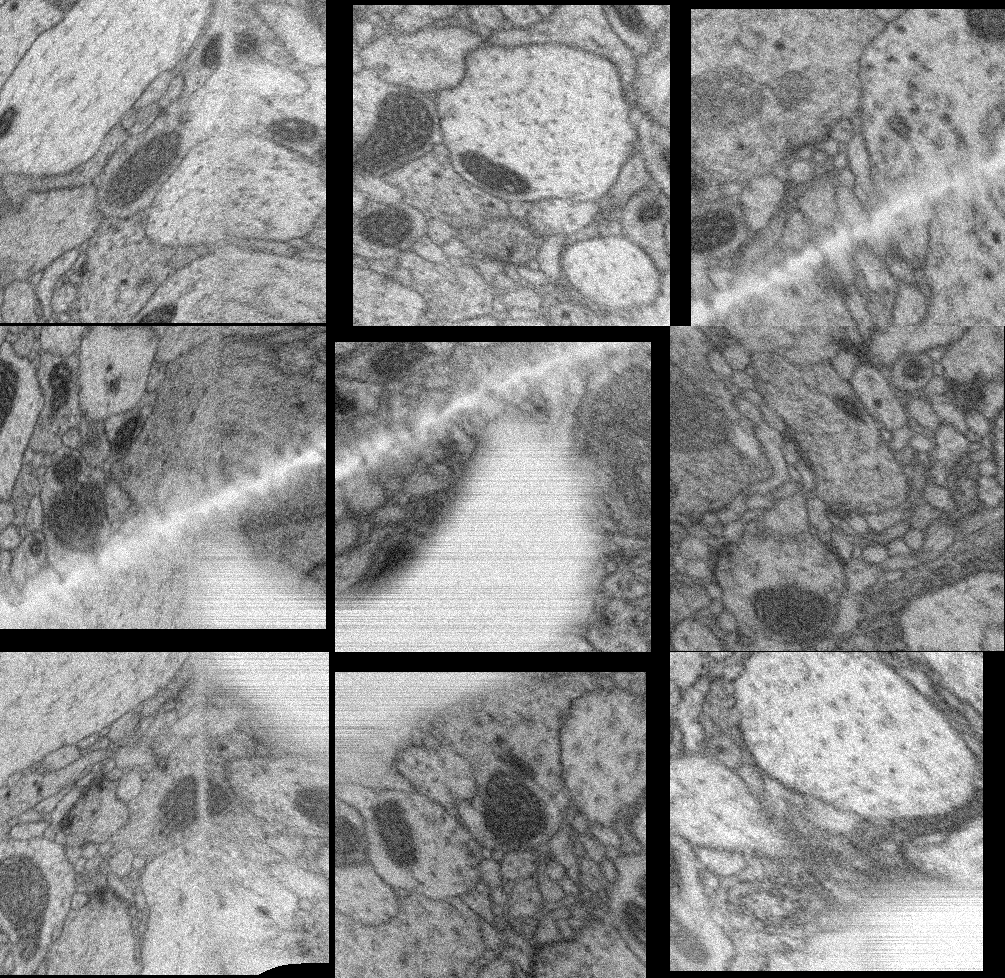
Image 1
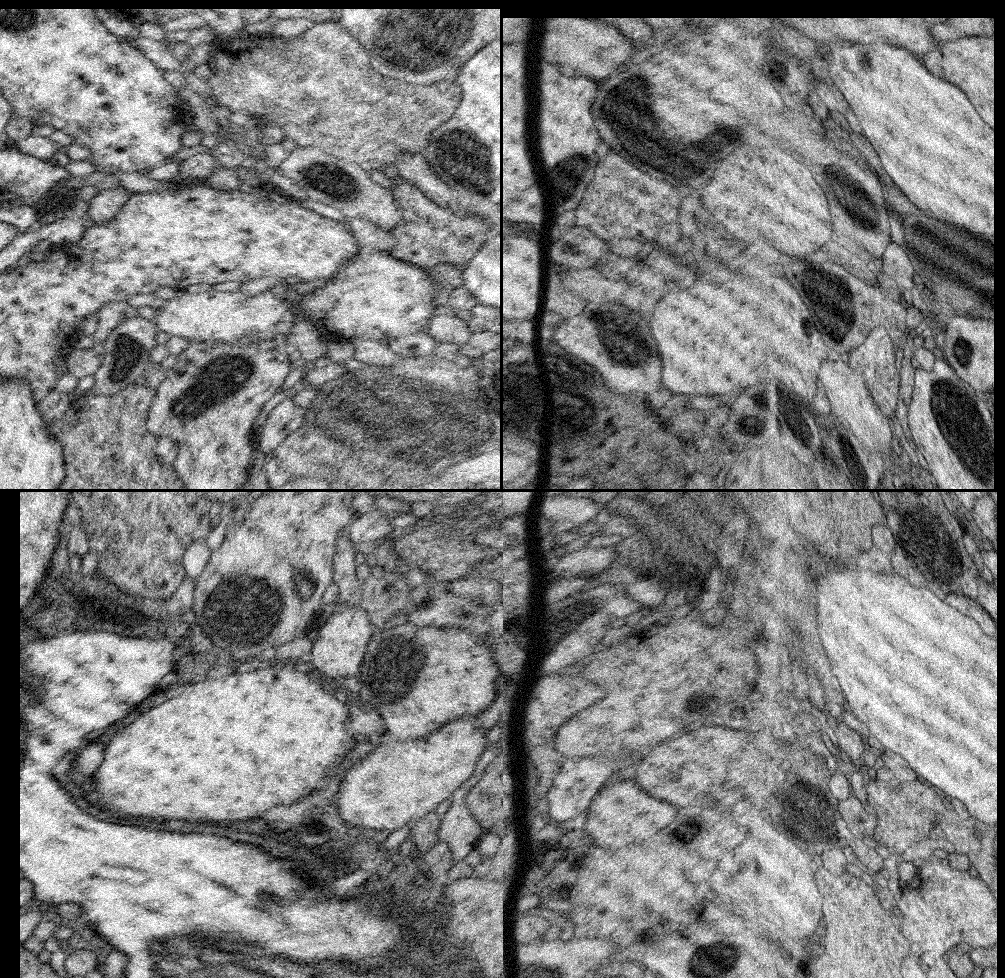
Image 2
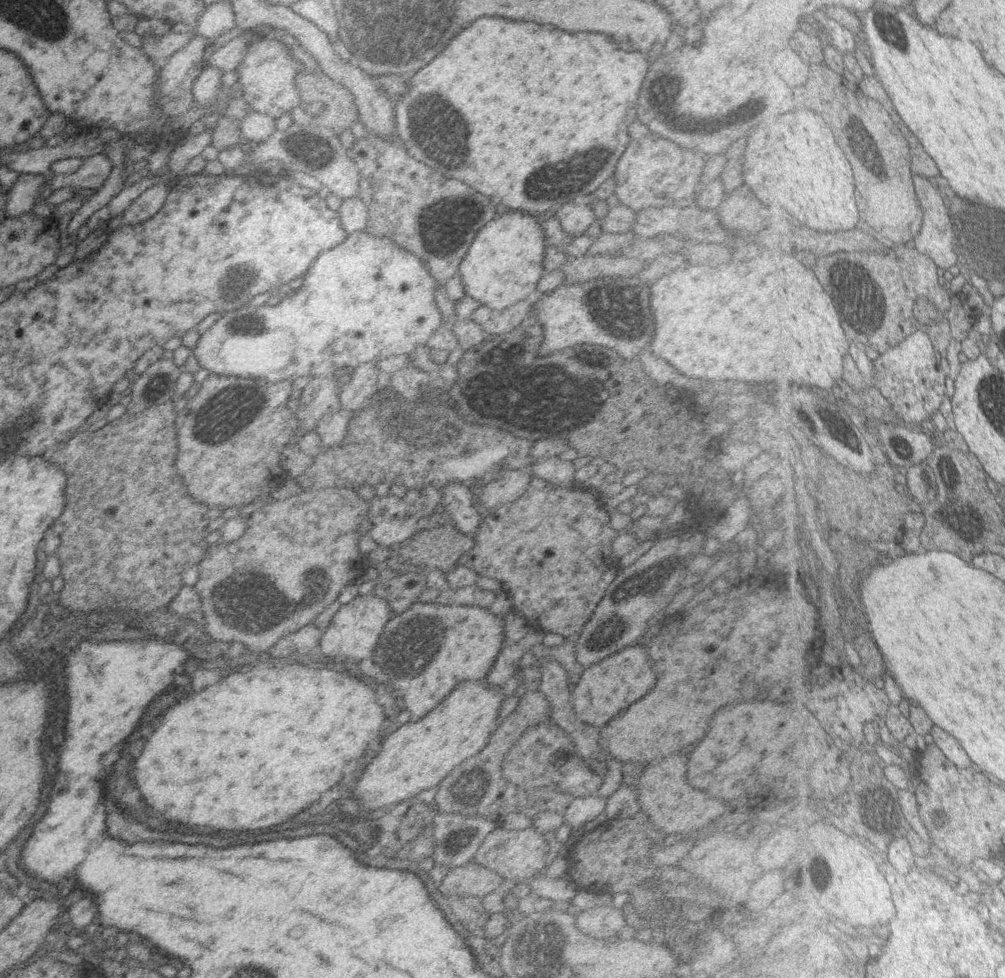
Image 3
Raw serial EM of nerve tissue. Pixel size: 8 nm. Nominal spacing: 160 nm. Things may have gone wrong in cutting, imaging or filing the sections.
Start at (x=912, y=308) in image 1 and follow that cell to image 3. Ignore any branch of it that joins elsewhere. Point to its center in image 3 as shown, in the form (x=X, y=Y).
(x=149, y=204)

